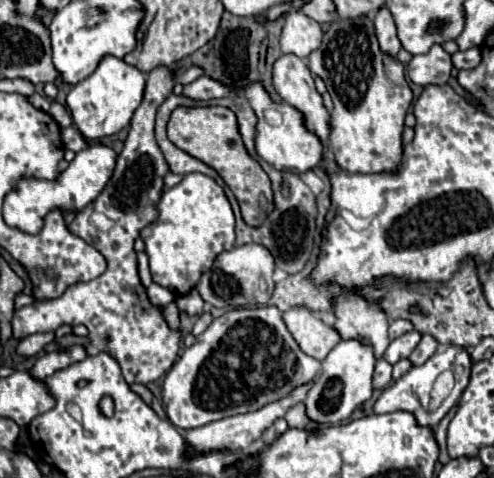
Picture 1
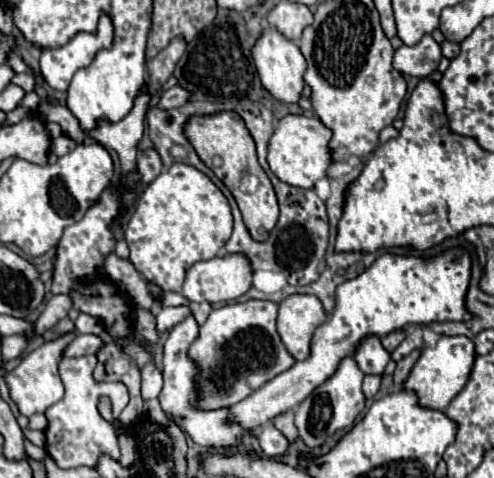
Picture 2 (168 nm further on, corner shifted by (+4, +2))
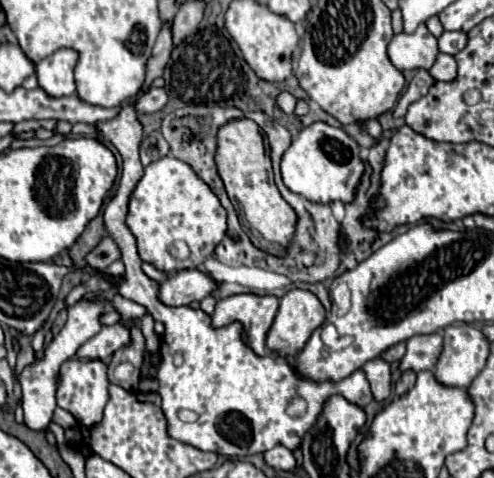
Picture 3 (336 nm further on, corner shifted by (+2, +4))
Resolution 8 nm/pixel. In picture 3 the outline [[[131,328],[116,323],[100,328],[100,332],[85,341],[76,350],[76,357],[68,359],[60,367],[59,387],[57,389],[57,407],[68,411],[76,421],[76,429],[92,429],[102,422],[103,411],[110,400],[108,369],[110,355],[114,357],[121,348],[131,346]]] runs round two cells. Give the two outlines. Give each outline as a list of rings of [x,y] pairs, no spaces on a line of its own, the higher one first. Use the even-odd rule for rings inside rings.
[[[123,323],[103,325],[99,333],[76,350],[76,357],[83,360],[101,359],[110,363],[110,355],[114,357],[119,349],[131,346],[131,341],[131,328]]]
[[[77,357],[68,359],[60,367],[57,407],[72,414],[76,429],[86,427],[91,430],[102,422],[103,411],[110,400],[108,369],[109,363],[101,359],[83,360]]]

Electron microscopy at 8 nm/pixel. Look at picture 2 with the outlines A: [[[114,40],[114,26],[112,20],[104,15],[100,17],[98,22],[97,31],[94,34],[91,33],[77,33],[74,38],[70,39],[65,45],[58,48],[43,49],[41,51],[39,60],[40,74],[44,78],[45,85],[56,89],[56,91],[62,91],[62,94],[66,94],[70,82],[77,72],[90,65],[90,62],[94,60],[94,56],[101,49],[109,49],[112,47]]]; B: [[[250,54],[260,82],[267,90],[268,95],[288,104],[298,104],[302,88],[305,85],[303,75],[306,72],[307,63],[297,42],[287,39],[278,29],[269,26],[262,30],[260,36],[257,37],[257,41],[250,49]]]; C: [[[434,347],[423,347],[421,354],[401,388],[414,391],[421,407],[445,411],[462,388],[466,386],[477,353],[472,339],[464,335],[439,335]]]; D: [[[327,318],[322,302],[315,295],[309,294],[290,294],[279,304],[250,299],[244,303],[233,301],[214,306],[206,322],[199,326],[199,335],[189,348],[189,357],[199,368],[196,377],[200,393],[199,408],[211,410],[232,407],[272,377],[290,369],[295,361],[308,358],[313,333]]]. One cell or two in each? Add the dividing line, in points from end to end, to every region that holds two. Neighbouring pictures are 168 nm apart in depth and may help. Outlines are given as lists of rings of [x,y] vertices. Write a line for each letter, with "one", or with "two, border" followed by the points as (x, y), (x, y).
A: one
B: one
C: one
D: two, border (279, 304), (275, 327), (285, 350), (295, 360)

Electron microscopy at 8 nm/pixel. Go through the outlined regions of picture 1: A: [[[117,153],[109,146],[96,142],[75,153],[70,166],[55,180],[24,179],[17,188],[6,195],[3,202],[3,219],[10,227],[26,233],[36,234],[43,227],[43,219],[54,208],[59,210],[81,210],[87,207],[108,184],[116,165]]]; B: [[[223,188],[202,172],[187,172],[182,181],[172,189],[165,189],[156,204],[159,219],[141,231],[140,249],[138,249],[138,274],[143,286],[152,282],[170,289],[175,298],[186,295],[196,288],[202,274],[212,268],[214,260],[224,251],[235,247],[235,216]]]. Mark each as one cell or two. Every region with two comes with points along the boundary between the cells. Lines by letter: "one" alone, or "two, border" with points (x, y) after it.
A: one
B: two, border (144, 243), (149, 273), (153, 281)

